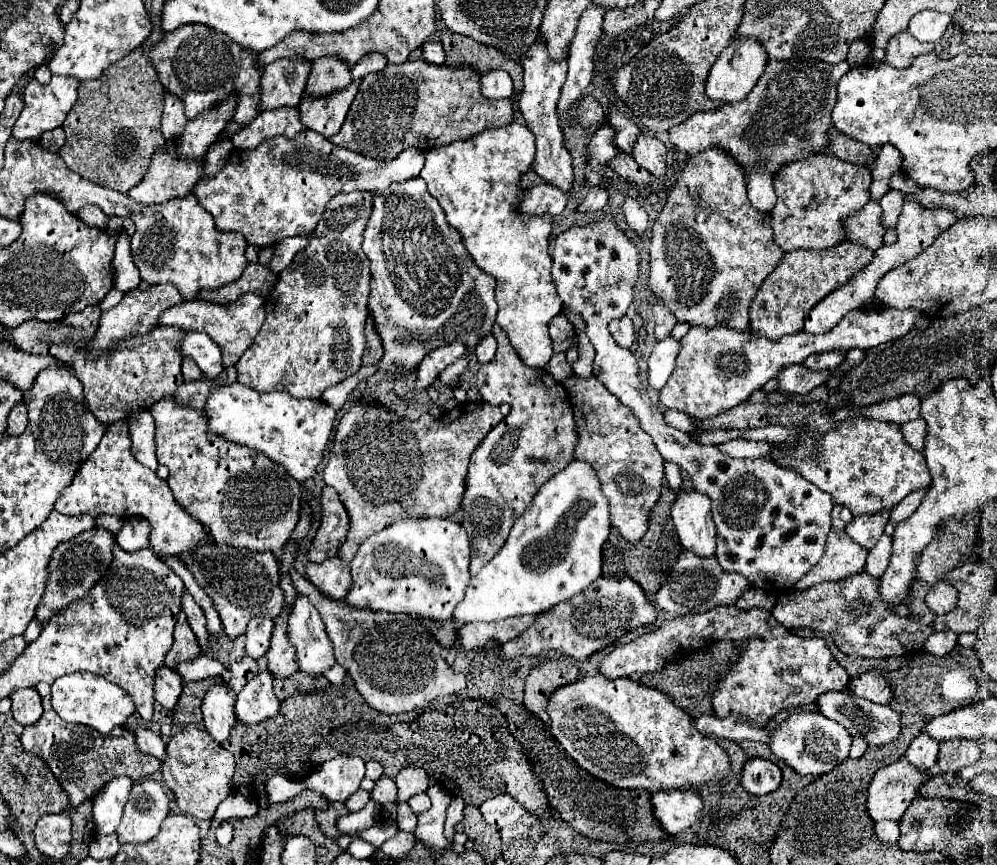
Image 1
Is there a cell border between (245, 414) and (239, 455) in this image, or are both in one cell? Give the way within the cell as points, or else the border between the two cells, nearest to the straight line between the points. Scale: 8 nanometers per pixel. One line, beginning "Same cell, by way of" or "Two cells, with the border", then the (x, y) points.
Two cells, with the border (206, 414), (208, 429), (209, 432), (212, 432), (212, 435), (222, 436), (231, 442), (257, 449), (278, 464)

